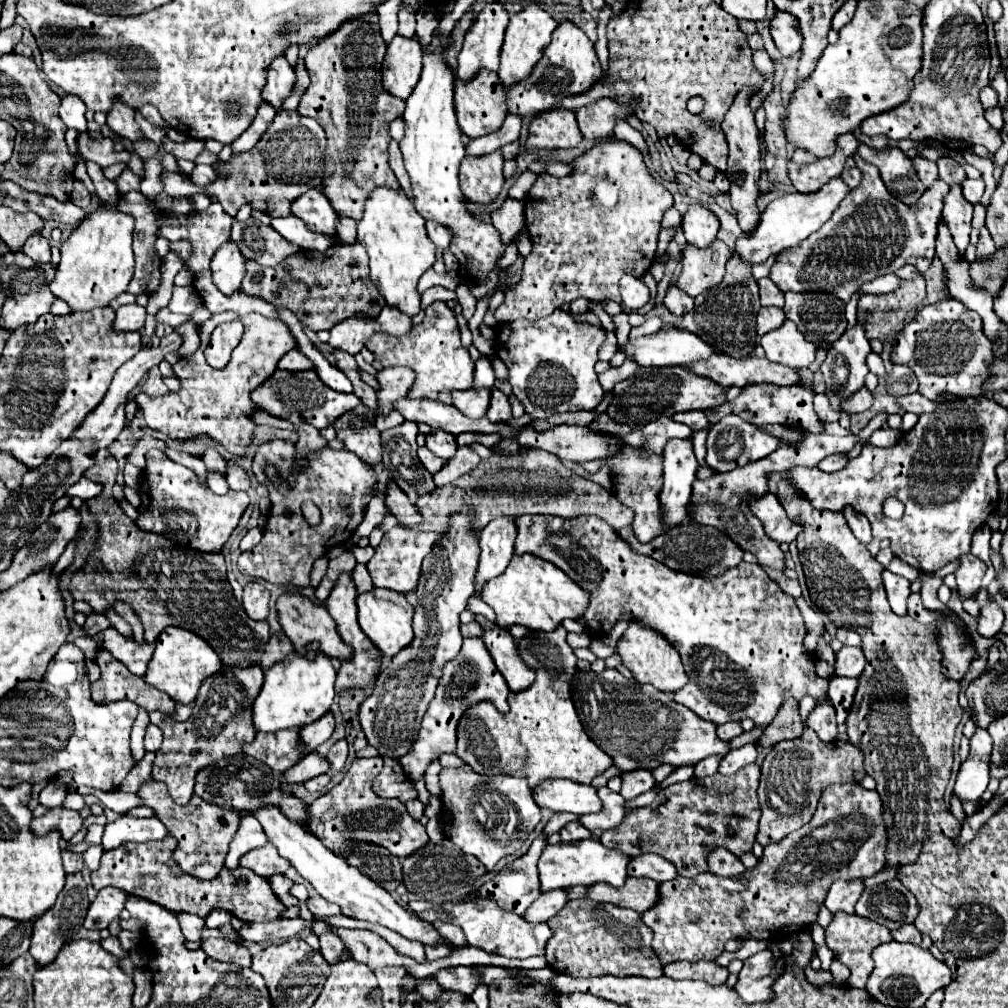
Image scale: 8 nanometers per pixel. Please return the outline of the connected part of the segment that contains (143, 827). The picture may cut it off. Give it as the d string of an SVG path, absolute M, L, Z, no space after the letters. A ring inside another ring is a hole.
M121 815L117 821L105 825L105 833L103 833L103 849L115 849L123 843L133 841L133 837L155 837L165 839L169 835L167 827L157 821L157 817L151 819L137 819L137 817L129 817L129 815Z

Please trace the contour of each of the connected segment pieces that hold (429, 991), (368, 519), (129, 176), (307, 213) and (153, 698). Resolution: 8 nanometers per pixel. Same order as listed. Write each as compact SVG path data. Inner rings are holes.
M421 979L421 983L417 985L417 989L415 989L417 993L421 993L427 1001L435 1001L441 993L443 993L443 989L433 981L433 979Z
M373 496L368 504L367 511L361 525L359 525L351 536L353 545L358 545L358 541L361 537L368 537L375 527L379 528L379 524L382 522L386 512L387 507L384 500L377 496Z
M129 167L115 179L115 185L117 185L117 193L119 197L123 197L125 193L129 191L139 191L139 183L141 183L141 177L135 175Z
M309 189L309 193L303 193L293 201L293 215L305 221L305 225L315 233L335 235L337 213L319 189Z
M101 649L97 665L101 669L101 679L91 685L91 697L95 703L113 703L113 701L133 701L135 705L151 711L161 711L165 715L175 713L175 701L169 699L163 691L153 689L143 681L143 677L135 677L115 661L107 651Z

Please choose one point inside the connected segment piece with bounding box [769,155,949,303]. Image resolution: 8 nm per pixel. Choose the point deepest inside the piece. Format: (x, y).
(855, 245)

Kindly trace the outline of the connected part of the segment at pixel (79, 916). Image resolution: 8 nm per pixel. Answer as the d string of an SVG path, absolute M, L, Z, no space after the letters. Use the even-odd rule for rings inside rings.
M67 875L67 883L61 891L61 895L57 897L57 903L35 921L33 925L33 935L31 935L31 957L39 963L39 965L49 965L49 961L53 961L53 957L57 957L57 953L61 951L61 947L65 943L69 943L81 927L83 927L83 919L87 915L89 909L89 899L87 899L87 885L83 881L83 875Z

